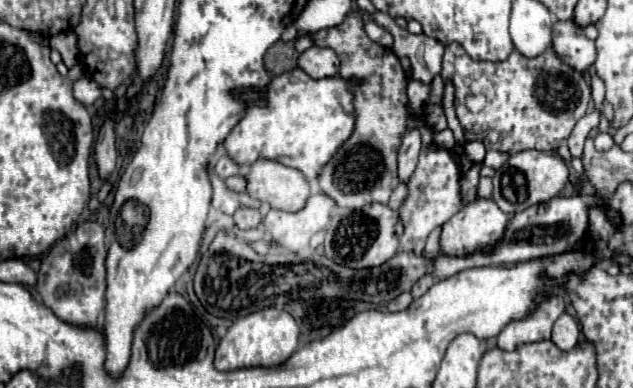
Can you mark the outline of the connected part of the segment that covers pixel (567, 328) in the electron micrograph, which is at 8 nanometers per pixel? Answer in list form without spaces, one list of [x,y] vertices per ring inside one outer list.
[[[564,312],[554,328],[552,328],[552,342],[560,348],[560,350],[572,350],[576,346],[580,338],[580,326],[578,326],[578,320],[574,316],[570,316],[568,312]]]

